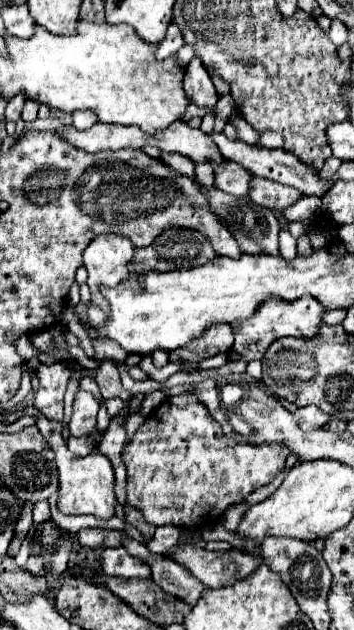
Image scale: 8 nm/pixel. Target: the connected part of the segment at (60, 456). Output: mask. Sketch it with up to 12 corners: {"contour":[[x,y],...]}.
{"contour":[[72,372],[63,422],[37,417],[55,452],[57,508],[63,514],[113,516],[115,474],[107,456],[69,452],[68,425],[78,381]]}

